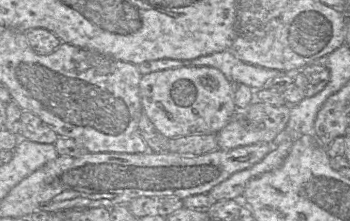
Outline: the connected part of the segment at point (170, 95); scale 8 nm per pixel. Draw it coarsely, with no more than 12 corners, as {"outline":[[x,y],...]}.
{"outline":[[210,66],[141,77],[144,113],[168,139],[217,134],[236,111]]}

